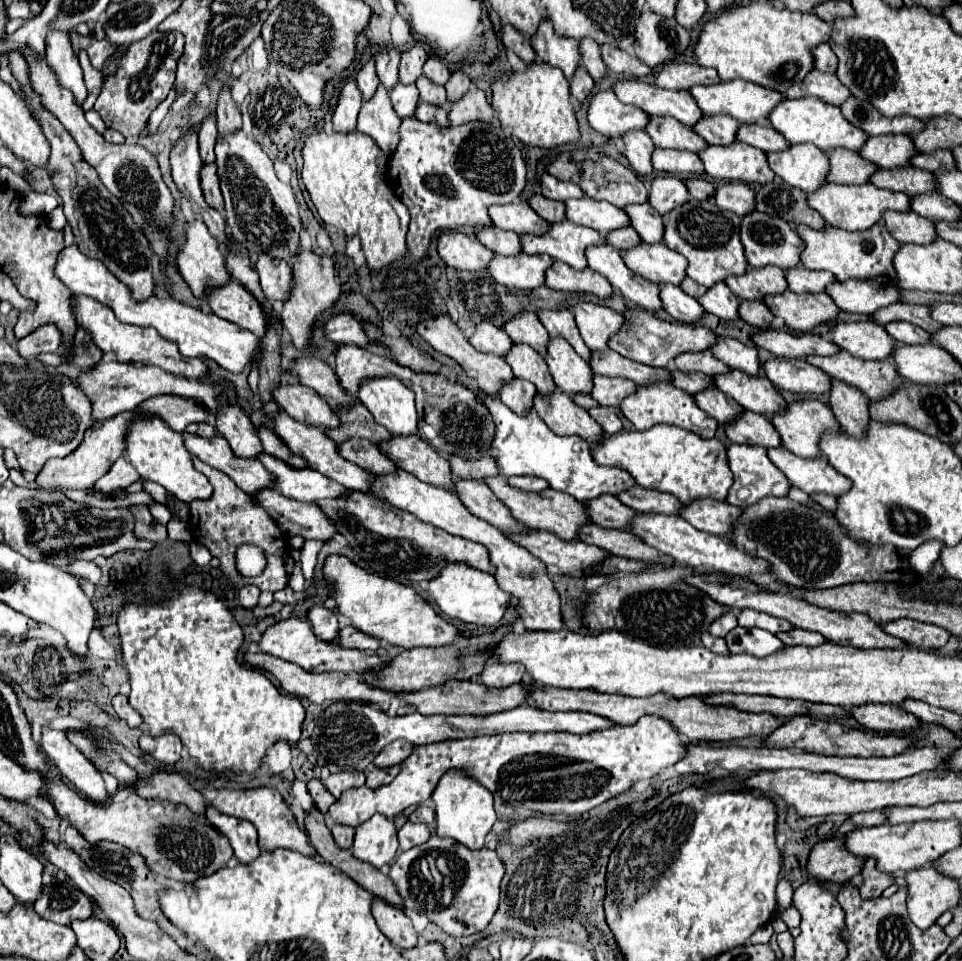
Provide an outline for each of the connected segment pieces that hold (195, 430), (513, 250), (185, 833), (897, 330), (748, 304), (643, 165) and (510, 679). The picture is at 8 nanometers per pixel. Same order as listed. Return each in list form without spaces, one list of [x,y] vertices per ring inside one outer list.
[[[199,422],[199,424],[191,424],[187,426],[187,432],[189,434],[195,434],[195,436],[201,436],[201,438],[211,438],[215,436],[215,428],[207,422]]]
[[[487,226],[475,232],[477,240],[487,246],[489,250],[493,250],[495,254],[503,254],[503,256],[515,256],[521,252],[521,242],[519,242],[519,234],[515,232],[507,232],[501,230],[497,226]]]
[[[63,780],[47,788],[47,798],[53,802],[57,814],[61,818],[69,818],[71,826],[75,826],[83,838],[87,838],[87,842],[117,842],[131,852],[141,854],[149,868],[165,878],[195,882],[221,870],[233,856],[227,836],[215,830],[203,814],[195,814],[183,804],[149,800],[137,796],[135,792],[129,794],[123,802],[95,804],[69,788]]]
[[[891,322],[885,324],[887,334],[899,344],[927,344],[927,332],[909,322]]]
[[[741,300],[739,302],[739,314],[745,322],[749,322],[751,326],[761,328],[761,330],[765,330],[773,320],[773,314],[759,300]]]
[[[631,130],[631,134],[623,134],[625,144],[625,158],[629,160],[631,168],[645,176],[653,172],[651,166],[651,152],[653,152],[653,140],[643,130]]]
[[[489,662],[481,674],[481,680],[485,686],[491,688],[503,688],[511,684],[519,684],[523,680],[523,666],[511,664],[511,666],[501,666],[501,662]]]

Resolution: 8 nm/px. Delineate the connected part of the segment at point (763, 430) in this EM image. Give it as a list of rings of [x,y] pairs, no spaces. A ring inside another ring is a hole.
[[[743,410],[735,422],[725,426],[725,434],[731,442],[749,444],[749,446],[763,446],[763,448],[779,448],[781,438],[767,416],[759,416],[751,410]]]

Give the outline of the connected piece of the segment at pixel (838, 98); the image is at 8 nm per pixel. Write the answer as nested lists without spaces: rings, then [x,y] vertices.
[[[811,70],[811,74],[807,74],[803,82],[787,90],[787,98],[803,98],[803,96],[815,96],[827,104],[839,106],[845,98],[851,96],[851,92],[839,82],[835,74],[823,74],[819,70]]]

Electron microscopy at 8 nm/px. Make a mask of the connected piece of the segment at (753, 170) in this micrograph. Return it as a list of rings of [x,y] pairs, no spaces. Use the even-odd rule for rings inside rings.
[[[733,142],[731,146],[707,146],[699,152],[699,158],[705,172],[717,180],[769,184],[775,176],[769,170],[765,152],[743,142]]]

